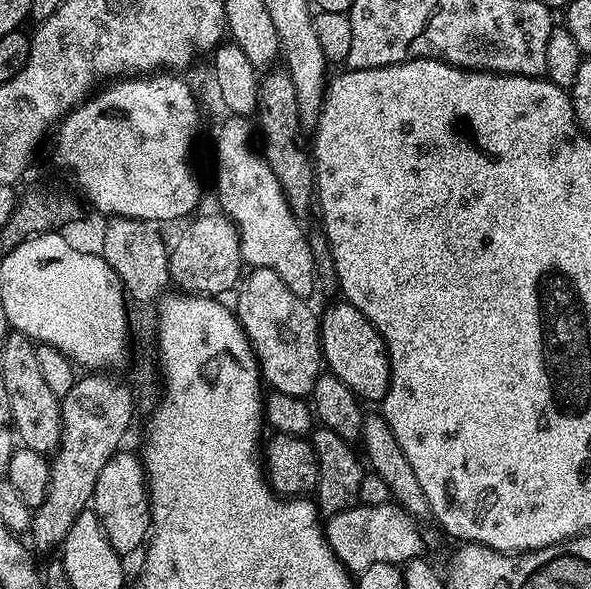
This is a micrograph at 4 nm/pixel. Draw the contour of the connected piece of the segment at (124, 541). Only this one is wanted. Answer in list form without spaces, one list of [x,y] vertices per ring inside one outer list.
[[[117,451],[110,459],[106,459],[106,467],[98,474],[98,483],[94,483],[94,495],[90,506],[91,512],[98,515],[98,523],[102,523],[102,531],[106,531],[106,539],[110,539],[110,547],[118,554],[143,550],[150,536],[152,527],[152,509],[148,503],[148,483],[143,472],[143,462],[132,453]]]

